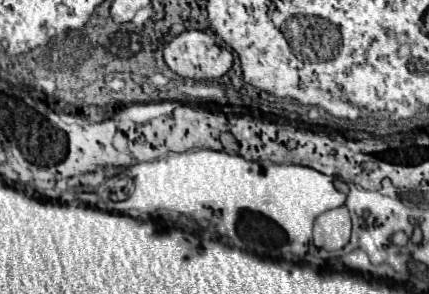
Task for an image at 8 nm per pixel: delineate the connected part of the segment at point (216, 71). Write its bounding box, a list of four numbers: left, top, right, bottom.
[164,31,232,79]

